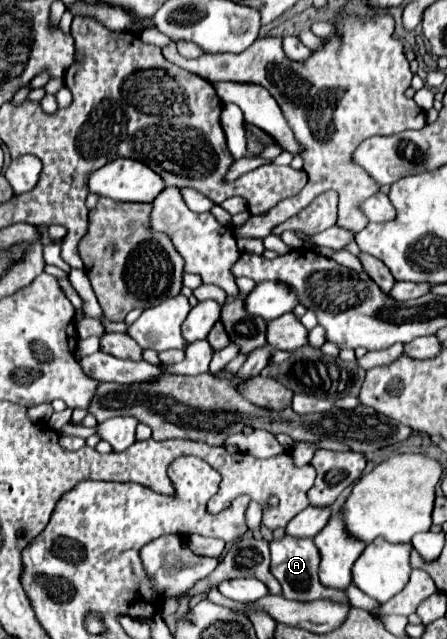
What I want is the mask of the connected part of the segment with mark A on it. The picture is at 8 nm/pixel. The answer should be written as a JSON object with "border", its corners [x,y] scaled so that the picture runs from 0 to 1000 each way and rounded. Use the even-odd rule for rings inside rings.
{"border":[[[638,836],[624,845],[606,845],[602,848],[606,858],[606,895],[611,901],[629,911],[633,917],[633,933],[642,939],[673,939],[673,942],[691,942],[691,939],[714,939],[714,936],[740,936],[754,942],[776,942],[776,933],[758,923],[745,920],[727,920],[714,908],[714,861],[700,848],[700,842],[655,842],[647,836]]]}

